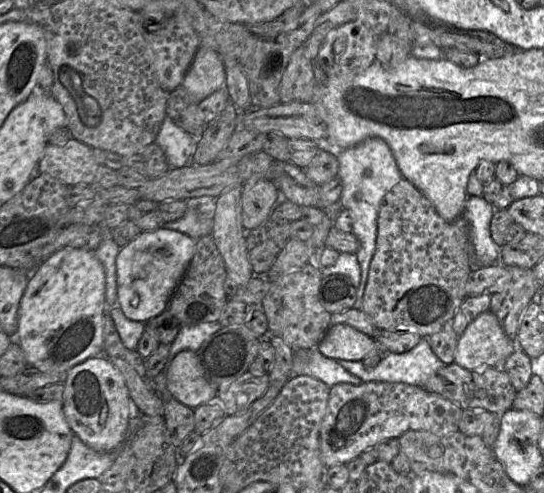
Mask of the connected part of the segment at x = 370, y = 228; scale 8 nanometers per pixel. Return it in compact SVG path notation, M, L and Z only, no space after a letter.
M371 137L361 143L337 153L339 162L338 177L343 183L339 201L341 206L353 213L353 234L359 241L355 253L360 268L361 281L357 289L356 301L352 308L362 310L363 295L367 283L369 267L377 241L377 219L384 196L401 180L402 174L388 144L380 137Z

